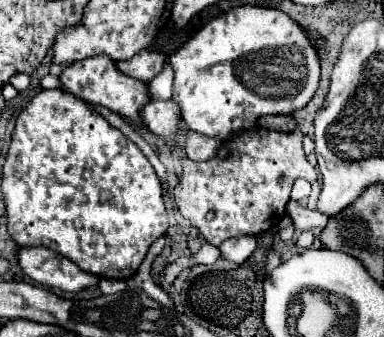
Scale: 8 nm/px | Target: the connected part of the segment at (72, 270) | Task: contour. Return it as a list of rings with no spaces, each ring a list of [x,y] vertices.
[[[20,247],[18,265],[32,281],[70,293],[94,287],[98,283],[96,275],[84,273],[66,257],[60,261],[60,255],[44,247]]]

